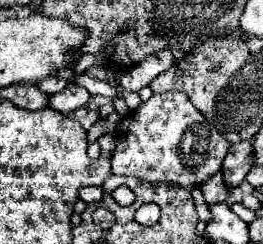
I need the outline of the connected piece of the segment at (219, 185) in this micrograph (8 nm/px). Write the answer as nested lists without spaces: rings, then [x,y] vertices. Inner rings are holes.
[[[222,173],[210,177],[206,183],[202,183],[200,191],[202,191],[204,201],[206,201],[208,207],[212,207],[214,203],[220,203],[220,201],[226,201],[226,199],[228,199],[228,189],[226,189],[226,185],[224,185]]]

